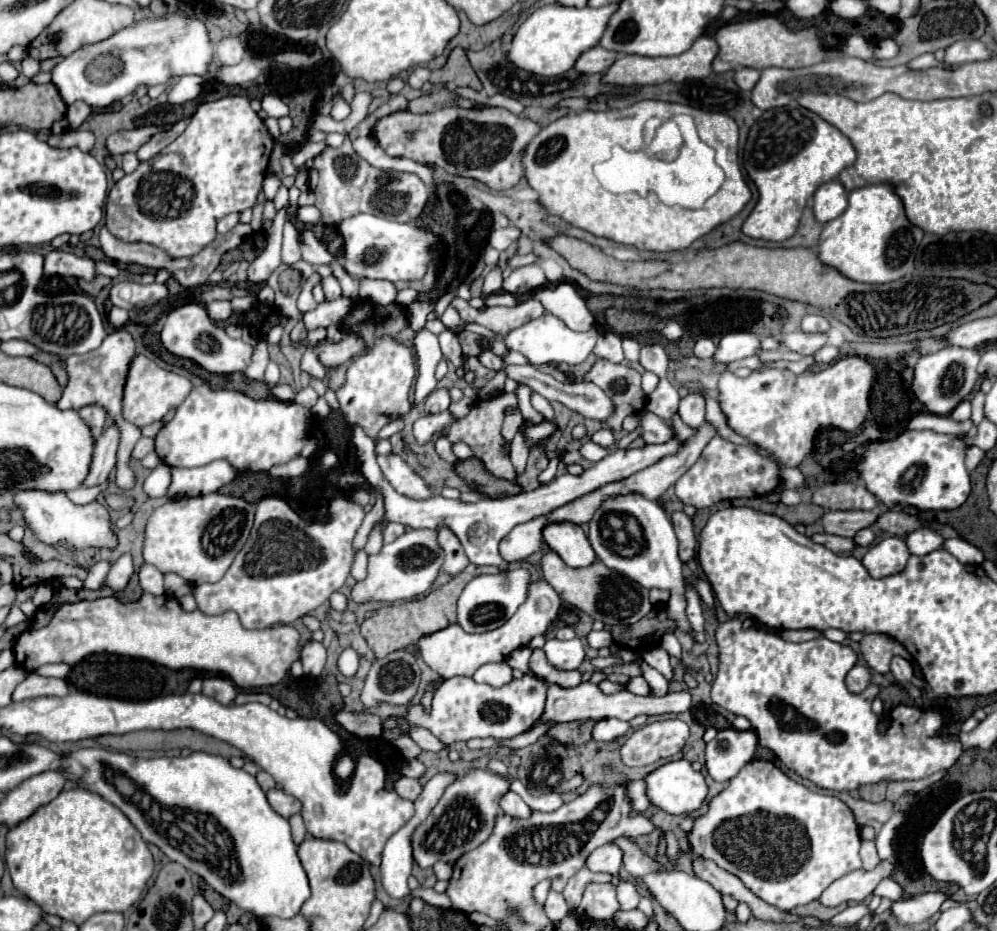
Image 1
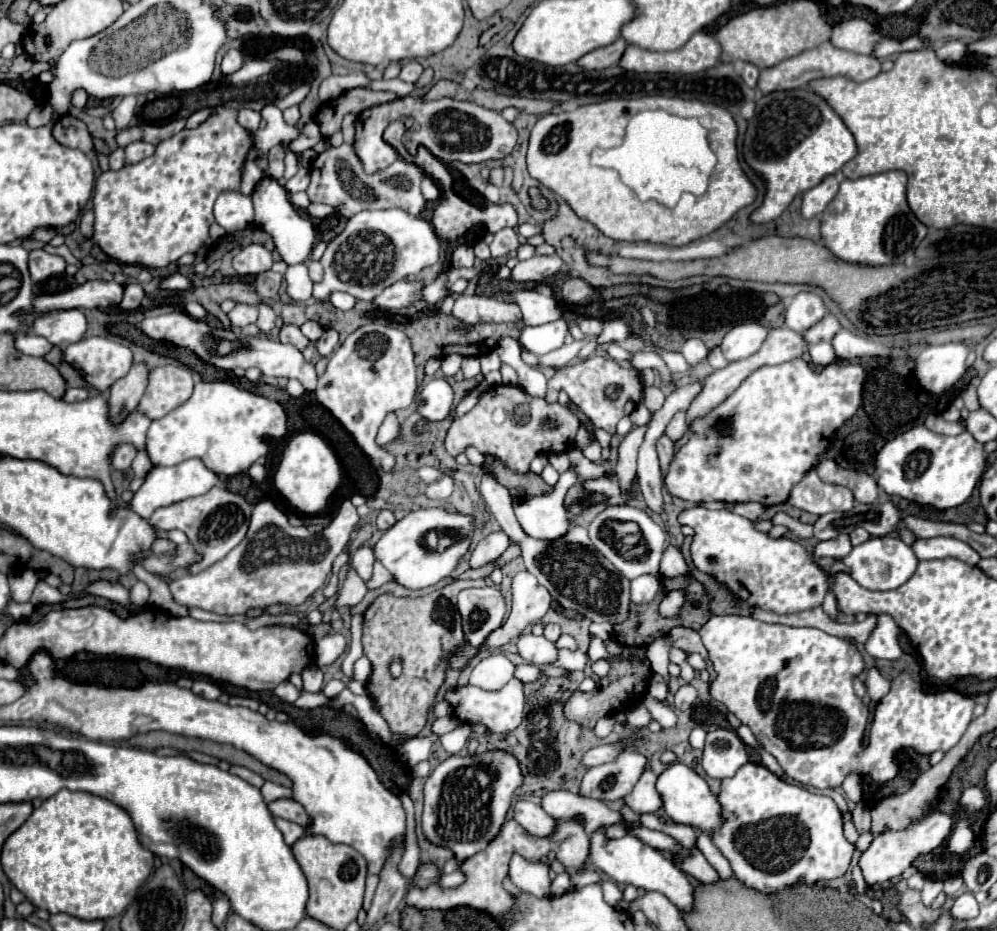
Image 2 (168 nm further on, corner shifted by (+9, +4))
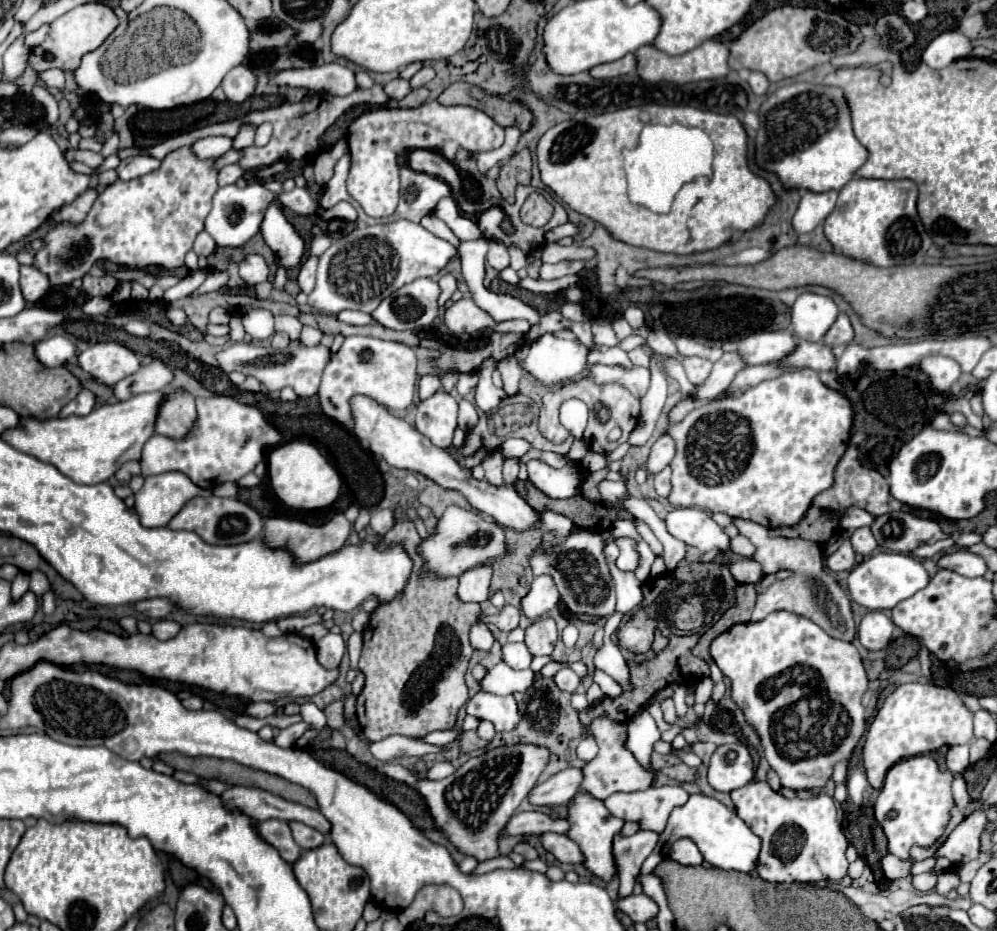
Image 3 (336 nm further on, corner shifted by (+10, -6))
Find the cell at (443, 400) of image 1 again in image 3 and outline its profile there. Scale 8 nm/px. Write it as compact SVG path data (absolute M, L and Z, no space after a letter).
M438 391L434 397L420 401L416 407L416 429L428 437L436 447L450 447L456 431L458 403L446 393Z

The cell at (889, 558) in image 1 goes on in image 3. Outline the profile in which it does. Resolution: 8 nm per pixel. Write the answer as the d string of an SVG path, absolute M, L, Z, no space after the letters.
M878 553L872 557L866 557L864 563L856 565L850 571L848 577L848 589L850 595L856 603L868 607L868 609L892 609L896 607L900 601L912 597L916 591L924 589L930 581L930 575L926 573L926 569L922 567L922 563L918 559L914 559L912 555L902 555L902 553Z

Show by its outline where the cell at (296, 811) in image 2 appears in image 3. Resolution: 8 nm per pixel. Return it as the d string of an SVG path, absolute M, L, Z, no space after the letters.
M290 823L290 827L292 827L292 835L294 835L294 841L302 847L302 849L316 849L316 847L320 847L322 843L324 843L324 835L320 833L320 831L316 831L316 829L312 829L312 827L308 827L308 825L302 825L302 823Z

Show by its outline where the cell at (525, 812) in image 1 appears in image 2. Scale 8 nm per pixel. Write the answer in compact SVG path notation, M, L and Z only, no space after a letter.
M519 799L513 805L513 819L529 833L539 835L539 837L547 837L551 835L553 827L555 827L555 819L551 815L547 815L543 811L543 807L539 807L537 803L529 801L529 799Z

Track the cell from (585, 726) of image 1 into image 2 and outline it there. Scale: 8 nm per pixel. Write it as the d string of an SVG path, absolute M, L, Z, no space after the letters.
M617 657L613 659L613 667L609 671L609 675L605 675L597 687L589 693L581 693L581 691L575 691L573 697L567 701L567 705L563 707L563 715L583 727L595 727L597 719L601 717L607 717L607 715L615 715L617 711L625 711L627 707L631 705L637 705L643 695L645 695L645 683L649 687L649 679L651 679L651 667L649 667L649 661L645 663L637 663L637 661L619 661Z

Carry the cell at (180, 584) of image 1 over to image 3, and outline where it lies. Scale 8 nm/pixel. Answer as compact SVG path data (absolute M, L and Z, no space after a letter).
M160 473L160 475L144 479L142 489L136 493L134 509L136 509L142 525L146 525L146 527L164 527L182 509L184 503L188 503L194 497L206 497L208 493L210 493L208 489L200 489L184 473Z

